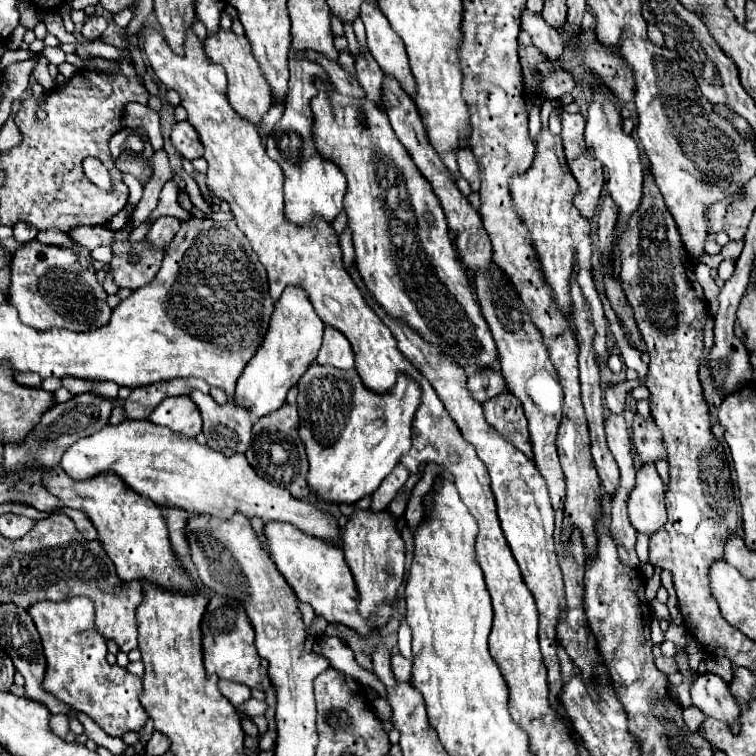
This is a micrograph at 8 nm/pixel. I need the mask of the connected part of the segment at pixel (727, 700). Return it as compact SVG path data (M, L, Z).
M697 673L693 685L691 685L691 699L693 705L699 707L703 713L727 721L731 725L731 731L739 731L737 725L737 715L739 715L739 705L729 693L727 683L713 675L713 673Z

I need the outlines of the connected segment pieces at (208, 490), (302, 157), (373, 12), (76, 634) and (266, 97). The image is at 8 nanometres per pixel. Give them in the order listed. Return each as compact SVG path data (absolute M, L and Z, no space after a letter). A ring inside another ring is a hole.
M125 419L119 425L105 425L97 433L75 441L69 449L65 449L61 469L73 481L93 479L99 473L115 473L135 493L149 497L159 507L177 507L189 513L209 513L221 519L241 511L245 517L261 517L263 523L291 523L303 533L319 539L339 537L339 525L329 513L291 497L289 491L277 485L263 481L249 467L245 455L233 455L229 459L207 445L199 445L191 437L171 431L169 427L157 427L149 419ZM211 503L215 503L215 507Z
M299 53L289 55L289 73L289 93L285 97L283 117L277 121L265 141L267 155L279 163L285 175L285 217L295 225L307 225L315 215L323 217L327 223L333 223L335 217L343 211L347 179L337 165L319 157L311 137L313 113L309 107L309 101L317 95L317 89L313 85L315 77L323 81L329 81L329 77L321 65L307 61Z
M365 1L361 5L361 21L367 29L367 47L383 73L397 77L401 87L415 97L415 79L409 69L407 53L401 37L391 29L387 17L379 11L379 5Z
M71 597L65 601L39 601L27 613L33 617L41 635L47 657L47 673L43 687L73 709L87 713L105 733L123 737L127 731L141 731L147 721L145 707L139 697L143 683L119 665L107 663L107 639L95 629L93 601L87 597Z
M219 29L219 33L205 39L205 51L213 63L223 65L227 71L227 77L229 77L227 95L229 95L229 103L235 109L235 113L241 115L243 119L251 121L255 127L259 127L263 115L273 105L273 95L271 95L271 87L269 87L265 75L251 51L249 41L245 37L237 37L233 31Z

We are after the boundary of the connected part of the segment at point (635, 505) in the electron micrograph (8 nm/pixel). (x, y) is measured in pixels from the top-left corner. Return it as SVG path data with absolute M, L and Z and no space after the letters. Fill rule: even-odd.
M641 465L637 469L635 487L629 493L627 507L631 525L639 533L655 533L667 521L665 513L665 489L655 465Z

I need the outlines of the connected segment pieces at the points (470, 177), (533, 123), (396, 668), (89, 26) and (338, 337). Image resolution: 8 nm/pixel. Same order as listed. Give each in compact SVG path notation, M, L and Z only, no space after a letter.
M463 149L461 153L457 153L457 163L459 163L459 171L461 175L469 181L473 191L479 191L481 185L481 175L479 175L479 165L471 153L471 149Z
M533 105L529 111L529 135L535 141L537 133L541 131L541 121L539 121L539 105Z
M393 655L391 657L391 667L393 667L393 675L401 681L409 681L411 679L411 661L405 659L403 655Z
M91 15L85 23L83 23L83 37L85 39L99 39L101 37L101 33L107 29L107 21L105 21L105 17L101 17L101 15Z
M325 327L323 345L315 359L321 365L333 365L337 369L353 369L353 349L343 333L333 327Z

